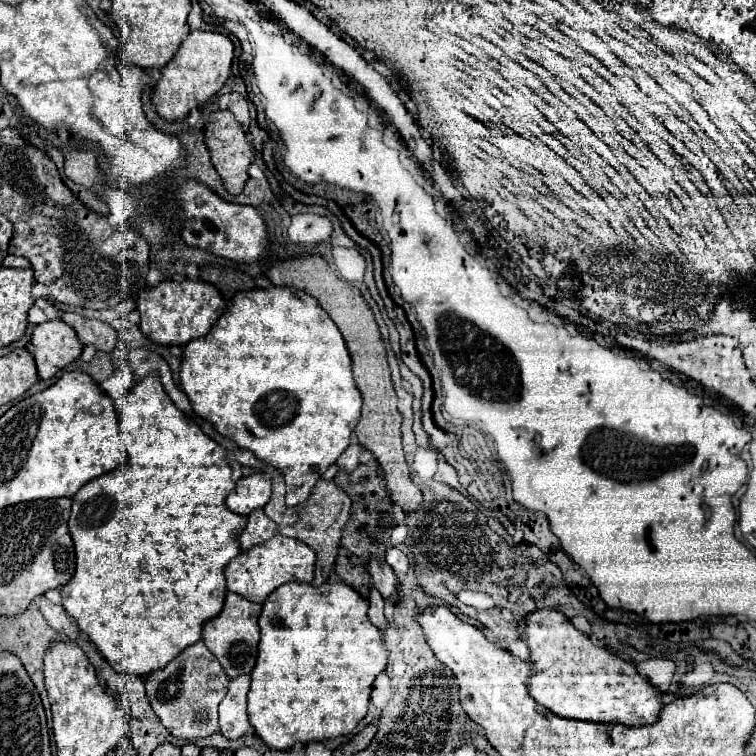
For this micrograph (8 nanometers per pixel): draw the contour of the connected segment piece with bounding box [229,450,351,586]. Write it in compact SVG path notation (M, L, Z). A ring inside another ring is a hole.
M235 450L235 452L229 452L229 458L231 460L237 460L239 464L251 464L253 468L259 468L267 474L273 476L273 494L271 494L271 500L267 502L267 506L263 510L267 510L267 516L277 522L279 526L279 534L283 536L289 536L289 538L297 538L297 540L303 540L307 546L311 546L317 554L317 562L315 562L315 578L313 578L313 586L319 586L323 582L327 582L331 570L333 570L333 564L335 564L335 558L337 558L337 550L339 550L339 542L341 542L341 530L345 528L349 516L351 516L351 500L349 496L333 482L333 480L319 480L309 498L295 506L295 508L287 508L285 506L285 480L283 480L283 474L273 468L271 464L265 464L263 460L255 458L251 452L245 452L245 450Z

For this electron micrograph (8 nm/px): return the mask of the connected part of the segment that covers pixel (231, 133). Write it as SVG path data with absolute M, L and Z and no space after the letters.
M219 110L219 112L213 112L209 116L209 122L205 126L205 144L209 148L211 162L213 162L215 170L223 178L223 184L225 184L227 192L229 194L241 194L243 186L245 186L245 182L249 178L247 168L251 164L253 150L247 144L247 138L245 138L245 132L243 132L241 124L235 120L235 116L229 110Z

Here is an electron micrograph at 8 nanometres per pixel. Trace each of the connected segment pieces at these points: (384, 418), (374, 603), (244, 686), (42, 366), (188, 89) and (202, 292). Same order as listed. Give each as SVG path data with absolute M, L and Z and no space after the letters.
M307 254L307 256L277 260L277 262L269 264L267 278L277 286L293 286L293 288L303 290L309 296L317 298L321 308L339 326L339 330L345 338L347 350L351 354L353 378L355 378L355 384L357 384L361 398L363 398L361 418L355 426L357 440L361 446L371 450L375 460L379 462L393 502L397 502L405 512L415 510L421 504L423 496L421 496L421 490L411 480L409 466L407 466L405 456L403 456L401 414L397 412L397 396L395 396L395 390L391 384L385 346L381 342L381 334L379 334L377 322L373 318L373 312L369 310L369 306L361 298L361 292L355 286L347 284L345 280L339 280L337 274L329 268L329 264L319 254Z
M371 588L369 592L369 620L379 628L385 630L387 628L387 620L385 620L385 600L379 594L377 588Z
M249 674L233 678L227 696L219 704L219 732L231 740L241 738L251 726L247 718L249 686L251 686Z
M47 320L35 326L31 344L35 346L33 356L37 362L39 378L43 380L53 378L59 370L75 362L83 350L75 330L63 320Z
M189 32L183 40L177 54L169 60L169 64L161 72L161 80L151 96L157 114L169 122L187 116L193 108L205 104L211 96L215 96L225 80L229 78L233 60L233 42L217 32Z
M163 280L153 288L145 288L137 296L137 310L141 314L139 328L143 336L163 346L185 346L193 338L205 336L225 310L225 300L219 290L203 280Z

